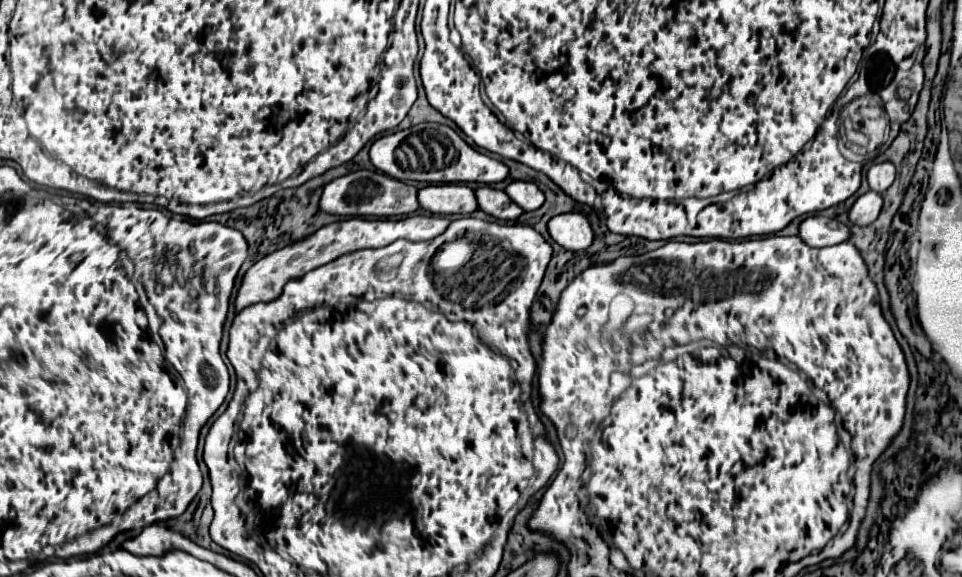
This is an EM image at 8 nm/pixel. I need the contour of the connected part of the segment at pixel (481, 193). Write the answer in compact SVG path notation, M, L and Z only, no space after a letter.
M480 187L480 189L476 189L476 199L478 199L480 209L484 213L492 215L494 219L514 221L514 219L518 219L524 213L522 207L518 207L502 189Z

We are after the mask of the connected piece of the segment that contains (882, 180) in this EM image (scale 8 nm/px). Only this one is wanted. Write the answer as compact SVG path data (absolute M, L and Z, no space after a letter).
M878 163L868 169L870 189L878 193L884 193L894 183L894 177L896 177L896 167L892 163Z

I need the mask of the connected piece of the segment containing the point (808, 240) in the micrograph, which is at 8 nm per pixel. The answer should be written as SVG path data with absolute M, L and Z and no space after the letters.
M822 215L808 217L800 223L800 237L810 247L832 247L848 241L850 235L852 233L848 225Z

